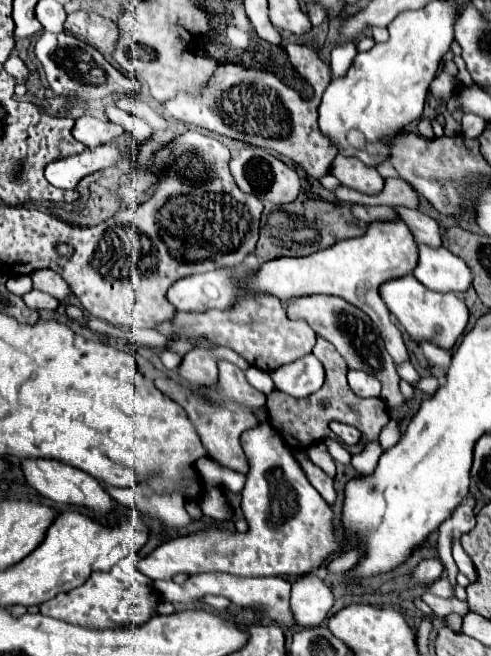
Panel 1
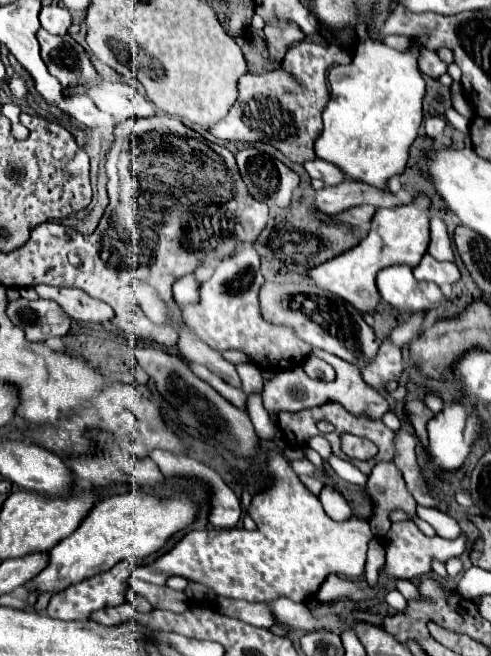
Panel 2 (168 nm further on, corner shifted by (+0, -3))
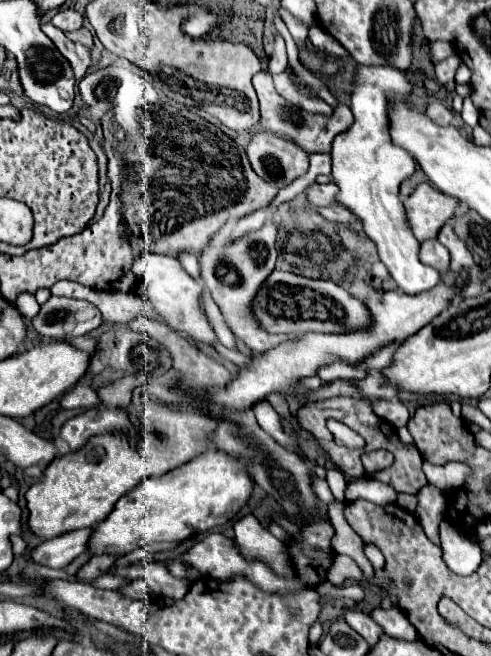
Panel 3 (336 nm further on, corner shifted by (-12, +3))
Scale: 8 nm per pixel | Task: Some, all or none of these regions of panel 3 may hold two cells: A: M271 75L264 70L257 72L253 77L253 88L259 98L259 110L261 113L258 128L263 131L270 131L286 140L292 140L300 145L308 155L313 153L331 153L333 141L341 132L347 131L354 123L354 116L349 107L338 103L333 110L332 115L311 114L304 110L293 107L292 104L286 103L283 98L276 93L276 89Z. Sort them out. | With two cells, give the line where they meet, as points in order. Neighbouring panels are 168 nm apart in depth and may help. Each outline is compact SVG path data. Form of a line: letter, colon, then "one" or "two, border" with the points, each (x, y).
A: one

